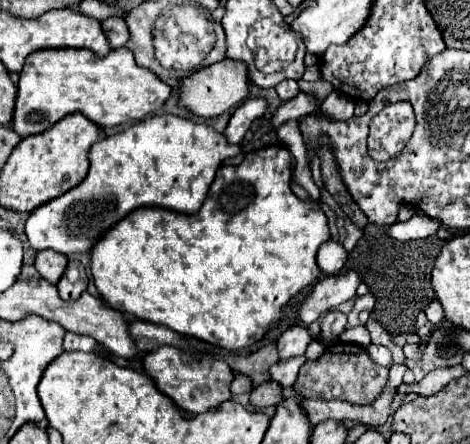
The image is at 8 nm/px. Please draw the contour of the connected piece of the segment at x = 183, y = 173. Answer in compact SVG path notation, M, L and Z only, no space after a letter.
M155 115L147 117L125 131L111 135L103 141L97 141L89 149L89 173L87 177L73 187L71 191L63 193L61 197L37 207L27 223L25 233L35 251L41 249L55 249L63 255L71 255L77 251L91 251L91 245L111 227L115 221L121 221L127 213L139 207L163 207L179 213L195 213L203 205L203 199L215 179L215 171L227 159L241 152L241 145L227 143L223 133L217 133L207 123L195 123L191 119L183 119L177 115Z

